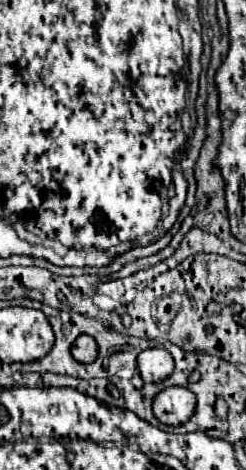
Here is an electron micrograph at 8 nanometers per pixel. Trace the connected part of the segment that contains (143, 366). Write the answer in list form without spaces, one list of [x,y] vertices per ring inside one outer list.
[[[164,347],[146,349],[138,355],[138,371],[146,383],[158,383],[174,371],[174,359]]]

